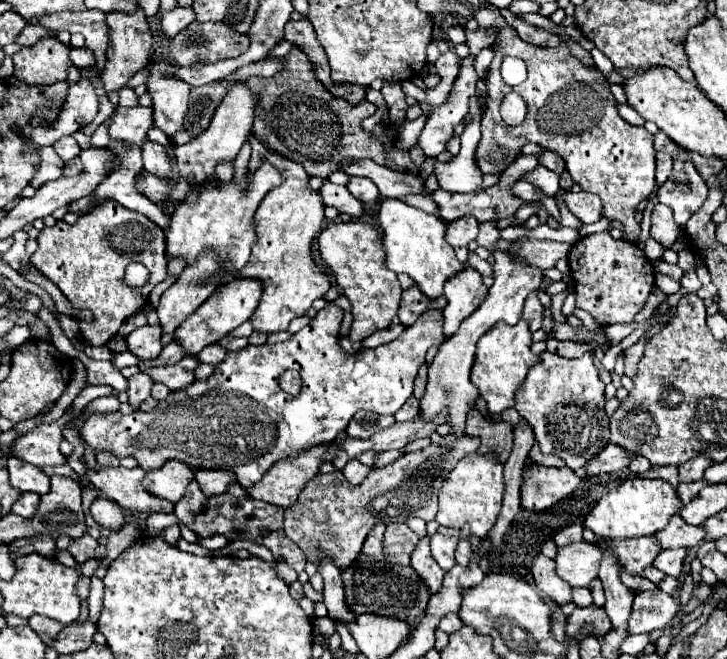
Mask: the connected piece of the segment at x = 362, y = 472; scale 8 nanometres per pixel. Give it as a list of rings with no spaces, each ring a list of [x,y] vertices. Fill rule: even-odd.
[[[348,460],[346,468],[342,470],[342,474],[346,476],[346,480],[348,480],[350,484],[360,484],[360,482],[366,478],[368,472],[370,472],[370,468],[364,466],[364,464],[360,464],[358,460]]]

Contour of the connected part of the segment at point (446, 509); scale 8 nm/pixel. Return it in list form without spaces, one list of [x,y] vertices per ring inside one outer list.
[[[468,454],[458,462],[458,466],[450,472],[450,476],[444,480],[444,486],[440,488],[438,500],[438,514],[436,522],[448,528],[462,528],[464,524],[470,526],[470,532],[478,538],[484,538],[490,528],[496,524],[496,518],[500,514],[502,506],[502,494],[504,494],[504,478],[502,478],[502,464],[494,454]]]

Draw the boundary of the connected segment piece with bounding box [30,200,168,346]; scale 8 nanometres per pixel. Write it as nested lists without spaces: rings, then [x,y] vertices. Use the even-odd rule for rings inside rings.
[[[104,200],[102,206],[96,206],[70,226],[56,222],[56,226],[40,230],[36,240],[38,250],[30,262],[64,292],[76,310],[92,312],[92,322],[78,320],[82,338],[92,346],[104,346],[114,338],[124,320],[138,312],[148,302],[150,290],[166,278],[164,230],[146,216],[120,206],[116,200]],[[132,262],[140,262],[148,268],[148,284],[130,288],[124,282],[124,270]]]

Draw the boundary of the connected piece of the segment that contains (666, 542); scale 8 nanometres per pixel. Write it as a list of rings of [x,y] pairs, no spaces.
[[[680,514],[672,516],[668,526],[664,530],[660,530],[658,534],[654,534],[658,538],[658,546],[662,550],[668,548],[692,548],[692,546],[700,546],[704,542],[704,530],[700,526],[690,526],[686,524]]]

